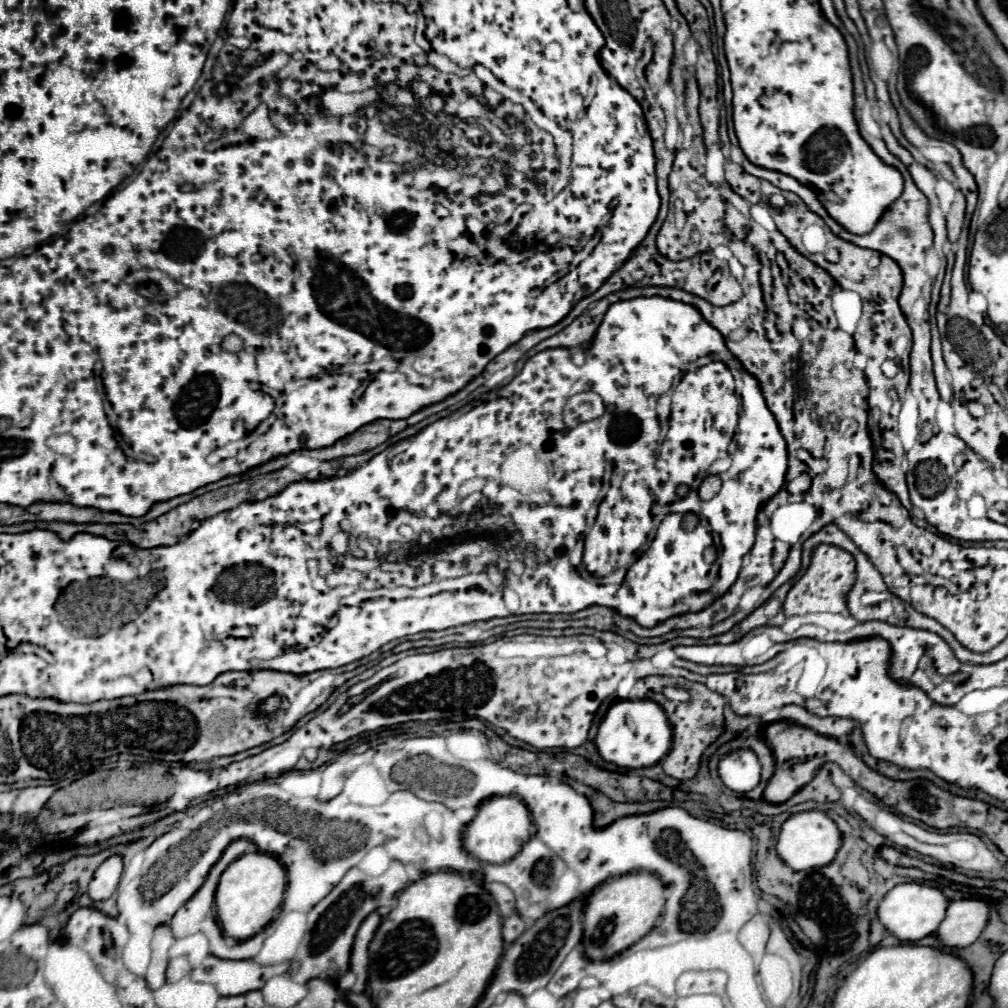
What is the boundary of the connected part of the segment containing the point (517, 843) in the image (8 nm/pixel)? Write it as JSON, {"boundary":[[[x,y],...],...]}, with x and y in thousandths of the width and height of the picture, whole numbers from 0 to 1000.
{"boundary":[[[498,791],[496,795],[478,795],[472,811],[462,818],[460,842],[480,856],[502,856],[526,832],[526,807],[514,791]]]}

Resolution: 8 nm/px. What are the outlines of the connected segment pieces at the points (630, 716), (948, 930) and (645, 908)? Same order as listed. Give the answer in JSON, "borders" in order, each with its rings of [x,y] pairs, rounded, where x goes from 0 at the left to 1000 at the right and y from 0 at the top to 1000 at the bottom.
{"borders":[[[[613,695],[609,697],[593,721],[591,739],[595,749],[621,763],[635,763],[651,759],[664,745],[667,723],[655,699],[649,695]]],[[[970,892],[944,894],[938,902],[938,910],[931,920],[931,932],[938,939],[964,938],[980,916],[980,898]]],[[[641,864],[607,870],[597,880],[593,880],[585,888],[579,906],[579,947],[585,953],[601,953],[635,934],[643,924],[647,924],[651,912],[657,906],[657,884],[659,876],[651,868]]]]}

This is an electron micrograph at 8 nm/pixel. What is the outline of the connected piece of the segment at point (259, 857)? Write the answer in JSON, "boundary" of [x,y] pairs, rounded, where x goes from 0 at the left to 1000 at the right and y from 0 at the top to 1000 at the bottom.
{"boundary":[[[246,846],[224,860],[214,882],[216,916],[224,930],[242,934],[260,924],[274,908],[284,882],[284,864],[274,850],[264,846]]]}

